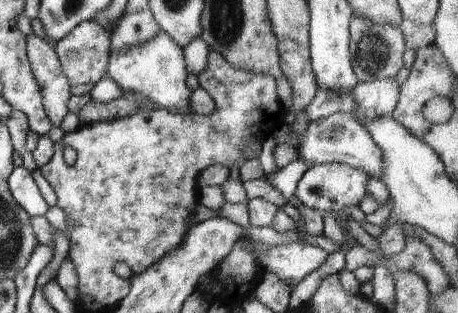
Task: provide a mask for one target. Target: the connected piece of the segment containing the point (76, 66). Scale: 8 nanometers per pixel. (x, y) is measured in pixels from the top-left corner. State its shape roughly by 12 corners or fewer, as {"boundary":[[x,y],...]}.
{"boundary":[[84,21],[54,45],[71,87],[107,75],[110,35]]}

